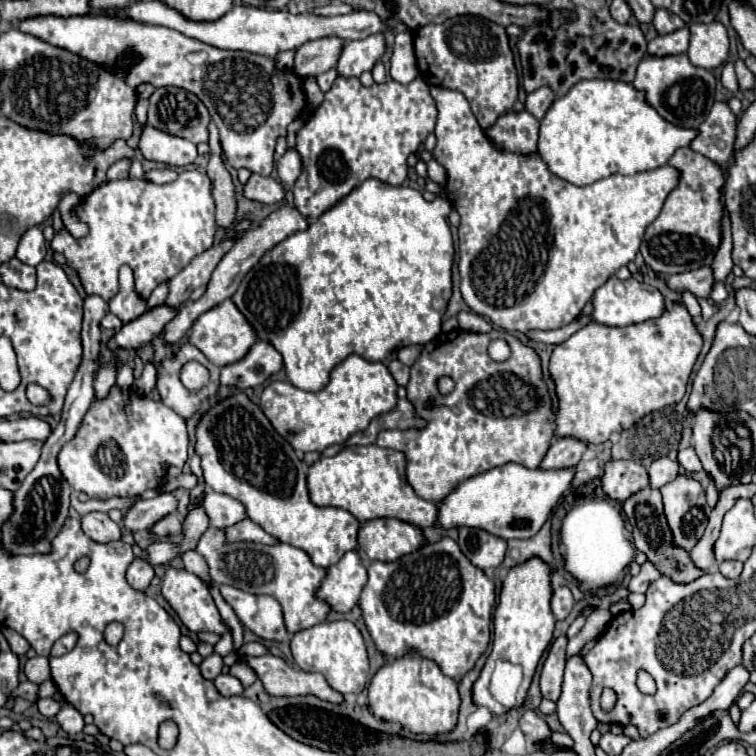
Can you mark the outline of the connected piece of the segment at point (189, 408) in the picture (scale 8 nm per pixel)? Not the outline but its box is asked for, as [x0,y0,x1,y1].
[156,343,220,419]

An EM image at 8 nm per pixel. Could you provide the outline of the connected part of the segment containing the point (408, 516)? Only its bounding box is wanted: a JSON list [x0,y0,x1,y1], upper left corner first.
[308,445,438,527]

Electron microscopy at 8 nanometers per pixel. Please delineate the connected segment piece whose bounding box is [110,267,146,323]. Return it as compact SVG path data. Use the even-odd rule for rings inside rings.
M128 267L120 269L120 291L116 297L110 299L110 311L118 315L124 323L136 319L146 311L146 299L140 293L136 293L134 277Z

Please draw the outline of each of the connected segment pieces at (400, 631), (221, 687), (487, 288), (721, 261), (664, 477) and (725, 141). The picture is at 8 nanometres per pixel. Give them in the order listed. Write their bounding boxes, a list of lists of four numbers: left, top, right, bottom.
[[360,537,496,681],[214,675,244,697],[430,87,678,333],[712,189,732,283],[648,457,680,489],[690,103,736,165]]

